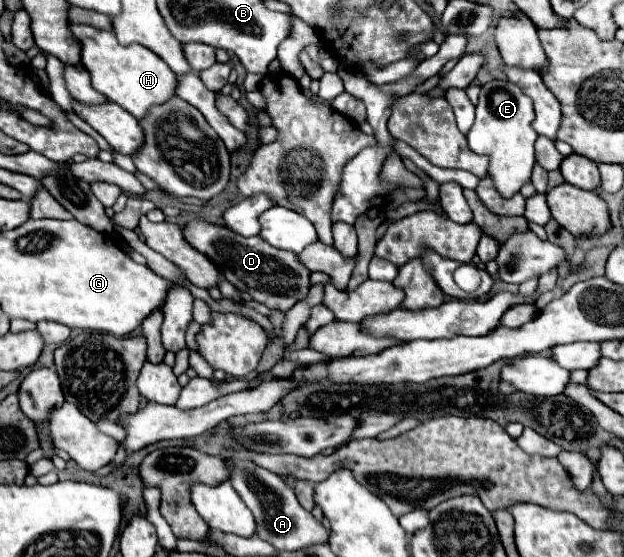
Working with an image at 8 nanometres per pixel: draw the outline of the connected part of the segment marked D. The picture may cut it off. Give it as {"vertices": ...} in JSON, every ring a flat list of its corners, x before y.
{"vertices":[[191,221,185,225,183,235,191,247,207,255,221,275,233,283,239,291,249,293,257,303,267,305,269,309,289,311,297,301,305,299,309,293,309,269,299,261,299,255,293,251,283,251,261,241,261,237,241,237,221,225,211,225,205,221]]}

